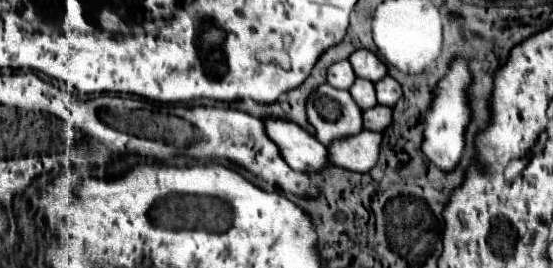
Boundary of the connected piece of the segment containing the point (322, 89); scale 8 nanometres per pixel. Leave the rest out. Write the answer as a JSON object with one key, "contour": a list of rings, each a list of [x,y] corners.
{"contour":[[[329,84],[319,86],[307,100],[307,116],[309,122],[313,124],[313,128],[317,130],[315,138],[319,138],[319,142],[323,144],[331,144],[333,140],[339,138],[351,138],[355,134],[363,132],[363,112],[359,106],[355,106],[355,100],[351,98],[351,94],[347,90],[337,90]]]}

